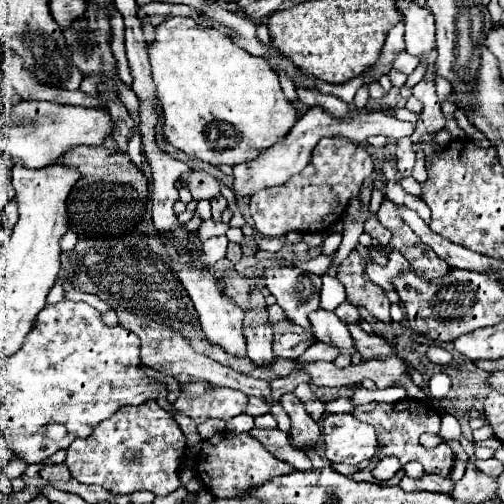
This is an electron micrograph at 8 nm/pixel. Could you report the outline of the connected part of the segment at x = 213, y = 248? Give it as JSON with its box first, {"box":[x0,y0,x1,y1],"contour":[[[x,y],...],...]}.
{"box":[203,235,227,267],"contour":[[[219,235],[219,237],[211,237],[203,243],[203,263],[209,267],[209,265],[215,265],[219,259],[225,257],[225,249],[227,249],[227,237],[225,235]]]}

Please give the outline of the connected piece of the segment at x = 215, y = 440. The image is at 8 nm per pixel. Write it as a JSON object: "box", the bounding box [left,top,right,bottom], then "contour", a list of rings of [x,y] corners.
{"box":[197,431,293,499],"contour":[[[221,431],[211,439],[203,441],[203,447],[199,451],[199,465],[197,465],[199,479],[215,497],[221,497],[221,499],[237,497],[245,489],[251,489],[263,481],[269,481],[289,471],[293,471],[291,465],[273,457],[273,453],[269,453],[269,449],[265,449],[265,445],[261,445],[261,441],[251,437],[249,433]]]}

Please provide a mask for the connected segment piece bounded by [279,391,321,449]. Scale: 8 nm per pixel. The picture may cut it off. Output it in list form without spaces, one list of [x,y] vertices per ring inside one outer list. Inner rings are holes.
[[[291,391],[291,393],[285,393],[279,403],[283,405],[283,409],[287,411],[293,423],[291,433],[289,433],[289,441],[293,443],[293,447],[303,449],[303,447],[315,445],[321,437],[321,431],[317,423],[313,421],[313,417],[305,411],[305,405],[299,401],[299,397]]]

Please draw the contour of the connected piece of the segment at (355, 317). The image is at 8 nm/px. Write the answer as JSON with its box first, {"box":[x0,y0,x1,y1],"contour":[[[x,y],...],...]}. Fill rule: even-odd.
{"box":[335,303,361,323],"contour":[[[341,303],[337,309],[335,309],[335,315],[347,323],[359,323],[361,321],[361,315],[359,315],[359,309],[351,303]]]}

